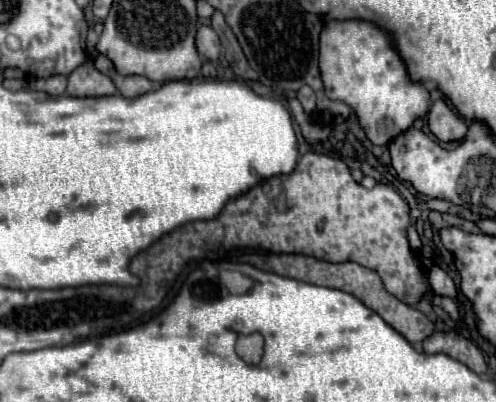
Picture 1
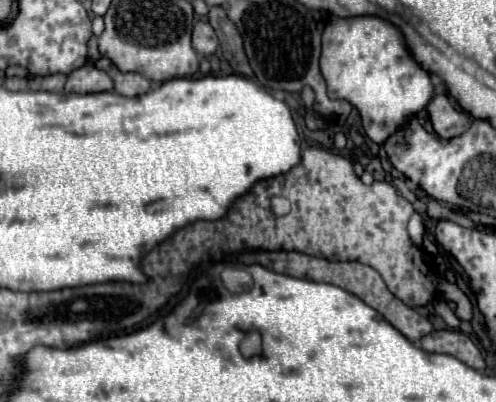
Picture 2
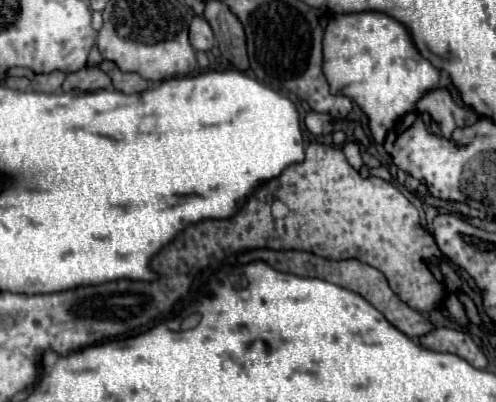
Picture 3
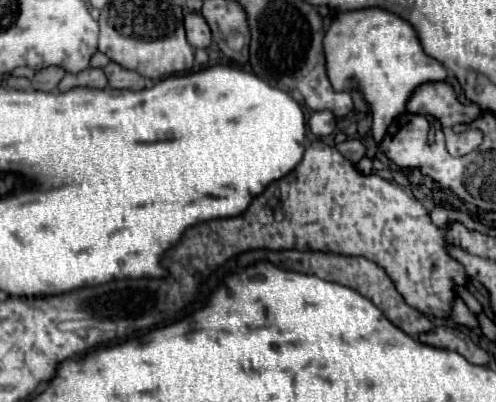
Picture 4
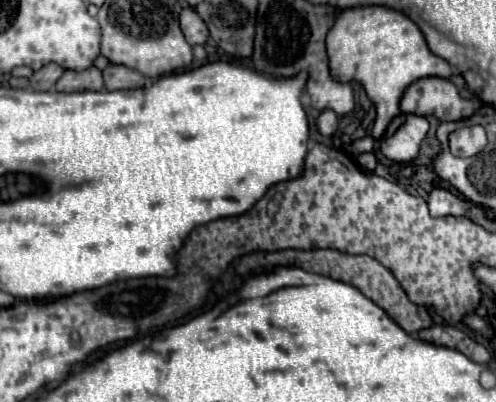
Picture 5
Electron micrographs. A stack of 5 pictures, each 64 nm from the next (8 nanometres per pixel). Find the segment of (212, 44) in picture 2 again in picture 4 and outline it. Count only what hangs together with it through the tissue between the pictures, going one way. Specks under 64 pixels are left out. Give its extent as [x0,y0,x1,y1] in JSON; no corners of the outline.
[184,12,212,48]

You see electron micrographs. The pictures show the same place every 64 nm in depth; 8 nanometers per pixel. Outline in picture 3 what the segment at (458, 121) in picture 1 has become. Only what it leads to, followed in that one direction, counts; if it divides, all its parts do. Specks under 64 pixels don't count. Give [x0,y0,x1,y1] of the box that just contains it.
[416,88,478,138]

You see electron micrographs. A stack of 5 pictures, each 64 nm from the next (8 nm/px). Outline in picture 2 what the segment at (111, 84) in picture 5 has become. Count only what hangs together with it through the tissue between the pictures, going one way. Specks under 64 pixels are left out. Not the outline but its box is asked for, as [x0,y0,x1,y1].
[96,58,150,96]

